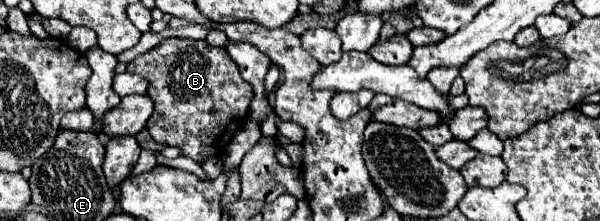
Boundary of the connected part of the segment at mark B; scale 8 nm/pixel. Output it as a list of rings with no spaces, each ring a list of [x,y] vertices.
[[[165,40],[161,46],[155,46],[147,54],[137,56],[129,62],[129,72],[143,76],[149,82],[147,94],[155,102],[155,110],[147,120],[147,130],[157,144],[175,146],[181,150],[183,156],[189,156],[197,164],[201,164],[209,156],[221,158],[225,154],[227,144],[233,140],[235,132],[245,122],[249,112],[249,104],[253,100],[253,86],[241,80],[237,66],[229,56],[225,56],[225,48],[209,46],[205,40]]]

